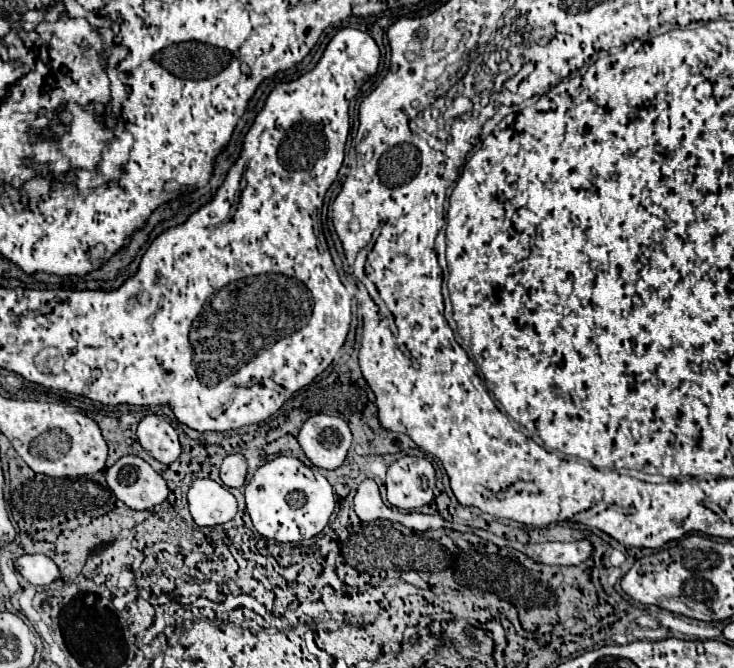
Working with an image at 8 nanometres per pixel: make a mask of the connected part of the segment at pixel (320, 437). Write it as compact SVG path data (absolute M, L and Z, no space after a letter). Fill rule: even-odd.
M314 414L304 422L298 434L298 442L314 466L334 470L342 466L346 458L352 442L352 432L342 418Z

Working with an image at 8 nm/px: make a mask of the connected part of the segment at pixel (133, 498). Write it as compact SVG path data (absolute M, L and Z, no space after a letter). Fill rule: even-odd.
M122 456L106 470L106 482L116 498L132 510L152 510L168 496L164 478L138 456Z

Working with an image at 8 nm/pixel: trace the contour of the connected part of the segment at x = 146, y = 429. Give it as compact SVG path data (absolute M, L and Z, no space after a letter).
M148 414L138 424L138 442L158 462L172 464L180 456L178 432L172 424L158 414Z

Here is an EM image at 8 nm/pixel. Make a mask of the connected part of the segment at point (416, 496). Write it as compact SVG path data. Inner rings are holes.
M398 458L386 474L388 502L400 510L414 510L430 504L434 498L434 486L436 472L426 458Z

